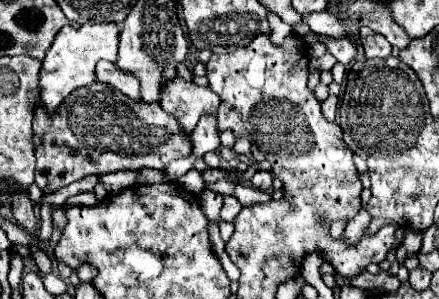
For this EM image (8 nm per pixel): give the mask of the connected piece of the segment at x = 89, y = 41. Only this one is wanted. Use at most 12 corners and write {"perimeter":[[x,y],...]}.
{"perimeter":[[117,24],[65,26],[39,72],[39,104],[53,114],[117,58]]}

